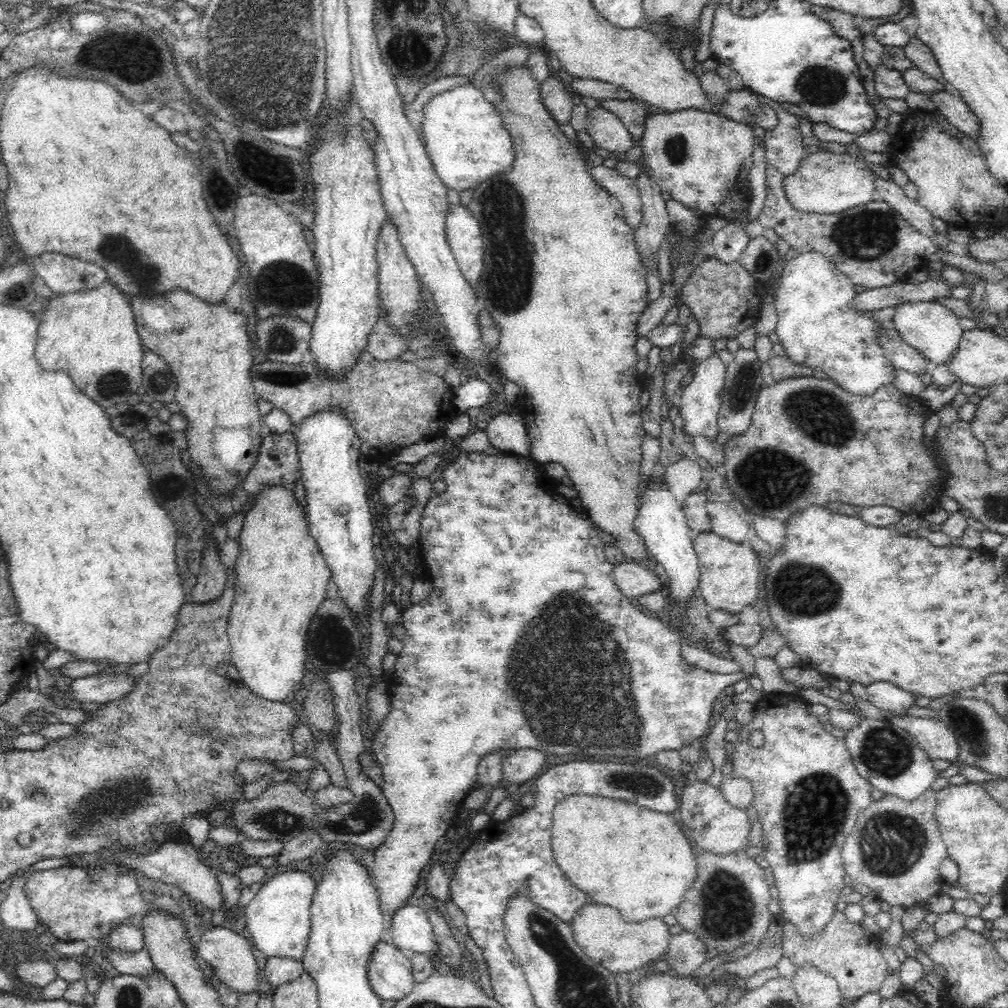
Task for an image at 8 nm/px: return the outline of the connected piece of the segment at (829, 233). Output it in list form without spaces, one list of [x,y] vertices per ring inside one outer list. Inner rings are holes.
[[[766,164],[765,173],[767,197],[759,224],[764,229],[774,230],[789,248],[797,250],[799,254],[814,251],[824,255],[854,284],[877,289],[905,282],[911,271],[924,269],[937,251],[936,245],[924,233],[914,229],[884,200],[877,198],[868,204],[828,216],[797,212],[784,193],[783,174],[770,164]]]

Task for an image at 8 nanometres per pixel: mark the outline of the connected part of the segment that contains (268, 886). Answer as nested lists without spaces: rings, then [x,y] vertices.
[[[304,867],[279,872],[262,883],[261,889],[247,905],[243,918],[246,919],[247,929],[252,934],[254,944],[264,956],[287,956],[300,961],[304,958],[311,929],[309,906],[315,893],[313,880],[312,875],[308,874]]]

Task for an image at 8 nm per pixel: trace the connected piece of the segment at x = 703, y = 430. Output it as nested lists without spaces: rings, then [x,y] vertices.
[[[718,354],[698,363],[698,367],[694,371],[694,379],[683,388],[683,393],[680,396],[679,414],[683,419],[682,431],[689,438],[700,435],[714,441],[720,434],[717,418],[720,412],[721,394],[725,385],[727,366]]]

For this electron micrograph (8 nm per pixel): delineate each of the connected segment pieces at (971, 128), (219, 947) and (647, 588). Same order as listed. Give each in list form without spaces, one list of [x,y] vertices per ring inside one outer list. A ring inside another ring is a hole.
[[[944,91],[928,93],[928,97],[935,105],[935,110],[940,112],[952,127],[956,127],[958,131],[971,136],[974,140],[979,138],[979,121],[961,97]]]
[[[210,928],[202,934],[202,944],[199,944],[198,948],[198,956],[202,956],[202,960],[212,966],[216,978],[234,992],[258,992],[263,987],[259,980],[260,967],[252,953],[252,946],[242,935],[228,928]]]
[[[628,560],[615,566],[613,580],[623,596],[632,602],[646,594],[656,593],[660,588],[658,575],[650,568]]]

